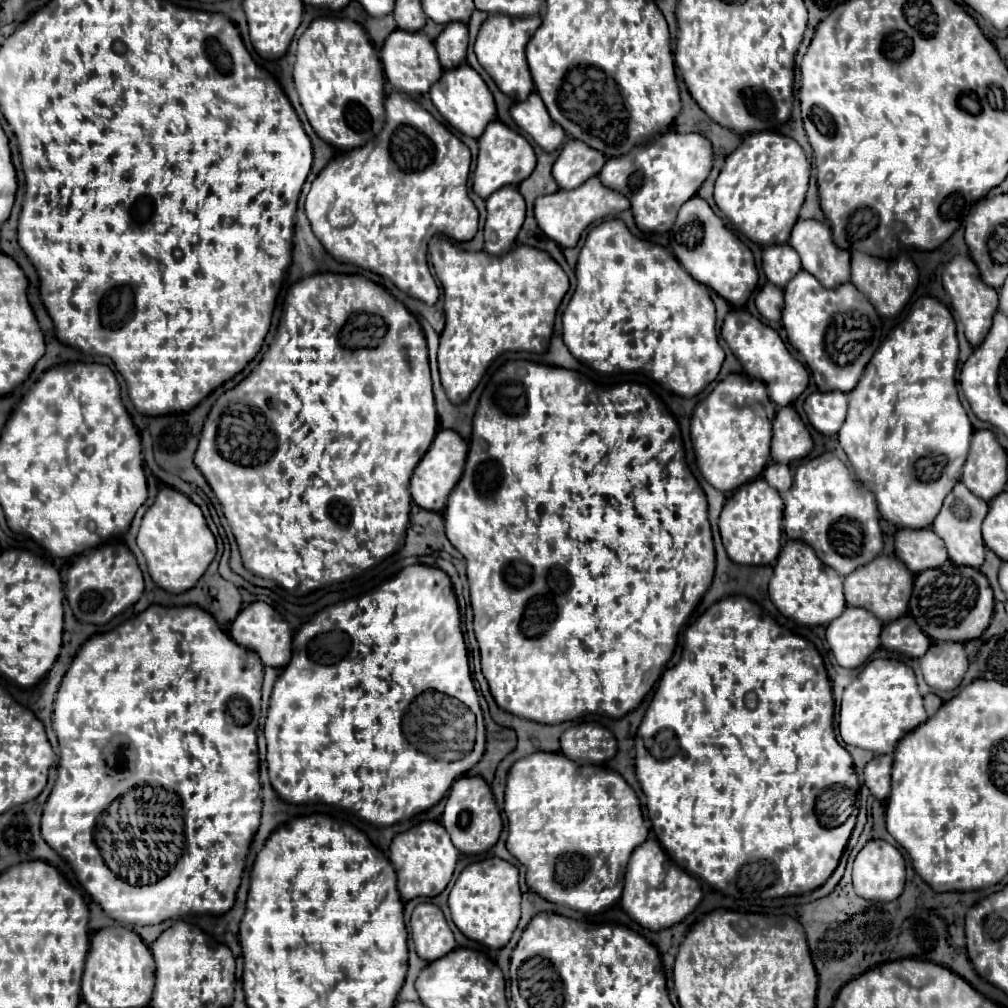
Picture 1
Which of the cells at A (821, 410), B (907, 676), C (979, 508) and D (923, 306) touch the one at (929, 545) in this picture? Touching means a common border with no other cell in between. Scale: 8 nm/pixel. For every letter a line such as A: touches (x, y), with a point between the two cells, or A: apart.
A: apart
B: apart
C: touches (943, 543)
D: touches (913, 528)

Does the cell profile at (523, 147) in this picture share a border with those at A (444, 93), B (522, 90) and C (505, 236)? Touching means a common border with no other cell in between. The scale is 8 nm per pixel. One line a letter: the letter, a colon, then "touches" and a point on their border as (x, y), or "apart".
A: touches (485, 128)
B: apart
C: touches (501, 187)

